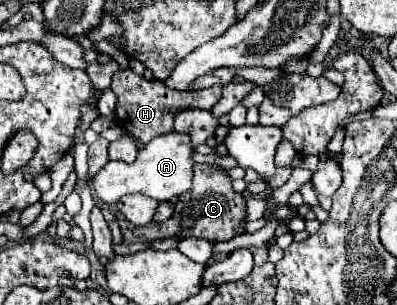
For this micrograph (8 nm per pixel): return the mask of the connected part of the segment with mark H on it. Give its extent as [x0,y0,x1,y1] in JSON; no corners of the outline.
[110,69,222,141]

